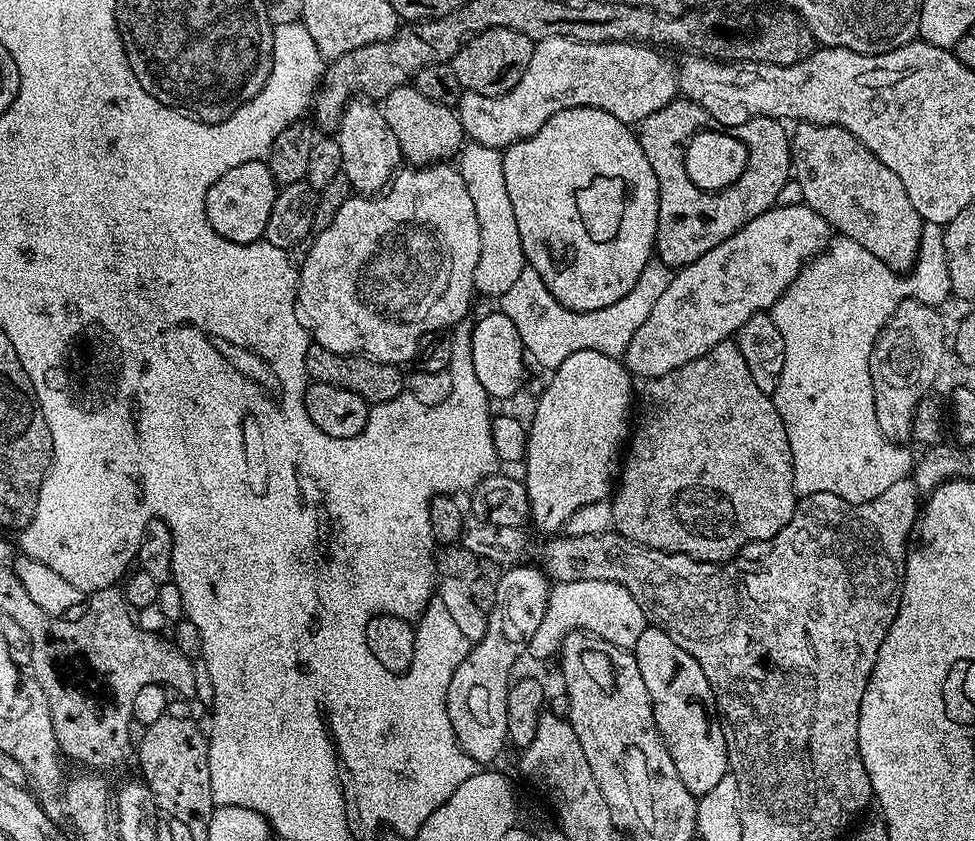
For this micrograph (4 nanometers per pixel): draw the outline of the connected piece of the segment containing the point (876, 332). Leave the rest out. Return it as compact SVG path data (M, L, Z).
M925 223L920 239L920 254L916 258L907 276L904 277L896 273L893 268L886 266L870 250L865 250L863 246L858 246L858 242L836 238L829 243L828 247L818 256L812 257L803 268L794 282L780 295L778 302L770 309L770 315L774 326L778 326L778 334L782 334L784 339L784 365L778 378L778 386L775 392L771 393L774 406L786 426L786 438L790 438L790 450L792 451L792 465L794 466L794 478L796 479L796 490L801 497L809 496L815 492L829 492L838 494L842 498L853 502L872 502L883 492L891 493L895 489L899 480L909 479L910 473L914 468L914 456L907 452L907 447L901 446L895 440L888 440L886 434L878 426L878 414L874 410L874 386L870 378L870 362L872 348L876 344L876 339L880 337L880 332L884 328L884 323L894 314L894 310L906 298L915 298L924 304L940 306L944 299L949 299L952 287L950 286L950 270L948 269L948 260L946 258L946 246L944 245L944 229L939 224Z

